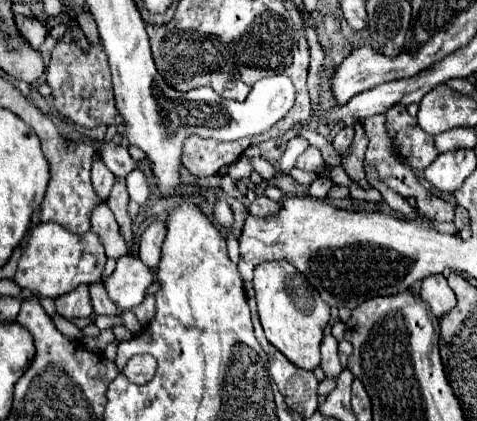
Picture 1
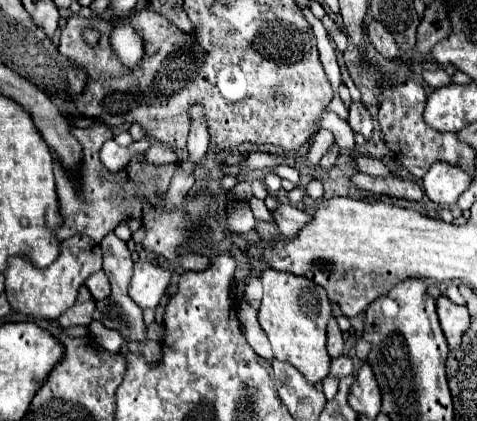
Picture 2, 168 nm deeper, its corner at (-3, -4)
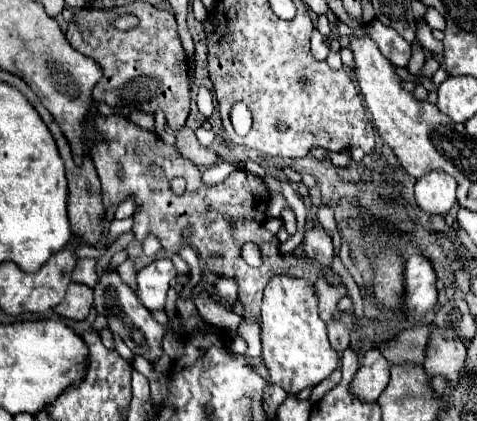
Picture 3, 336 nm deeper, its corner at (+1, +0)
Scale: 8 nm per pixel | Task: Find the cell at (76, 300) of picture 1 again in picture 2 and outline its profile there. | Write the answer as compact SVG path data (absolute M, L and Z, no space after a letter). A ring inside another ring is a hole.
M83 286L83 290L79 290L75 306L71 306L71 310L67 310L67 314L61 314L61 318L57 320L61 326L77 326L77 324L89 326L93 320L93 310L95 310L95 300L91 298L87 286Z

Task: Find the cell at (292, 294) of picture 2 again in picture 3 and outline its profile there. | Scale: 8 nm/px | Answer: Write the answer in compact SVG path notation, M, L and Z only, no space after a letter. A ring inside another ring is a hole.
M275 276L265 290L261 306L261 340L263 364L269 370L271 382L279 384L289 394L299 394L303 388L317 386L337 368L337 352L327 340L325 322L317 312L313 284L301 278Z

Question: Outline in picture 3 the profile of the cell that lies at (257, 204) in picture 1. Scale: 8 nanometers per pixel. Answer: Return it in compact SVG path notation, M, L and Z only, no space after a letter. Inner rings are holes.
M323 228L307 230L307 232L305 232L305 238L303 238L303 246L305 246L305 252L309 254L309 258L317 260L317 262L323 264L325 268L331 266L335 254L337 254L331 236L329 236Z

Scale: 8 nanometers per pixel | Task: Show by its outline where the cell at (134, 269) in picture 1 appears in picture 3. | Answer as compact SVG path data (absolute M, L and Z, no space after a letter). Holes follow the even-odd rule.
M157 258L137 274L139 300L147 310L163 310L169 282L177 276L177 270L169 258Z

